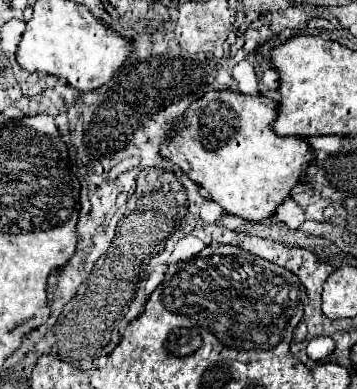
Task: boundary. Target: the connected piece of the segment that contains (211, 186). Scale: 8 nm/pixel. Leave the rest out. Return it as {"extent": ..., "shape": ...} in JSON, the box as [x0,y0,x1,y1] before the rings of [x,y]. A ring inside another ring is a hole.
{"extent":[161,91,313,221],"shape":[[[209,91],[193,101],[175,121],[173,135],[161,143],[161,157],[179,165],[191,181],[205,187],[225,213],[247,221],[261,221],[275,213],[277,205],[299,183],[303,165],[313,161],[313,149],[301,137],[279,137],[271,129],[277,101],[263,95]]]}

